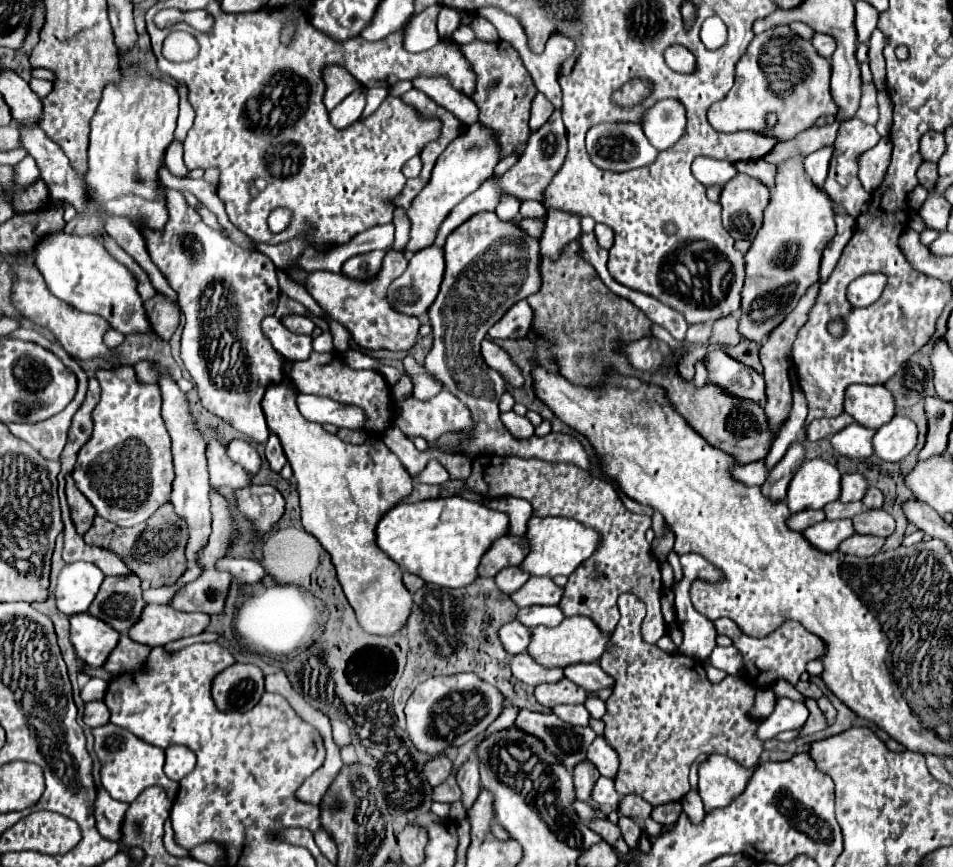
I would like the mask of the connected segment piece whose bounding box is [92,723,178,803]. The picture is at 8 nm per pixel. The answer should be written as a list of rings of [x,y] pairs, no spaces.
[[[112,723],[92,729],[92,735],[94,735],[94,751],[100,759],[100,781],[112,799],[132,803],[146,787],[152,787],[152,785],[166,789],[170,797],[176,795],[178,783],[168,779],[162,771],[164,749],[154,747],[154,745],[134,737],[130,731],[120,729]]]

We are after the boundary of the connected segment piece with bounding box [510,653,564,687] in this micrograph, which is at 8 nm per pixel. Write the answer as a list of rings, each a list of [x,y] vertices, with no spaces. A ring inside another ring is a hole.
[[[528,653],[514,655],[510,659],[510,669],[512,669],[512,675],[516,679],[520,679],[522,683],[528,683],[532,687],[538,683],[554,683],[554,681],[560,681],[564,677],[562,669],[542,667],[542,665],[534,663],[532,657],[528,657]]]

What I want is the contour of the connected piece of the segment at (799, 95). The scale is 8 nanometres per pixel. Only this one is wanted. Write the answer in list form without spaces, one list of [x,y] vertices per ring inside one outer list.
[[[780,25],[772,31],[764,31],[762,35],[756,35],[742,59],[736,63],[736,81],[732,91],[718,103],[714,103],[708,111],[710,125],[716,131],[732,133],[738,129],[752,129],[752,131],[764,131],[764,115],[774,111],[778,115],[776,127],[770,131],[778,141],[788,141],[796,137],[800,131],[814,125],[814,121],[822,115],[836,115],[838,105],[834,103],[832,91],[830,91],[830,61],[816,57],[814,47],[810,41],[796,37],[786,25]]]

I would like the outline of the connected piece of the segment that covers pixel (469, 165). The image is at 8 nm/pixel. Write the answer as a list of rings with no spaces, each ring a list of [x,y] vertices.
[[[480,121],[470,125],[464,135],[454,139],[438,157],[436,167],[432,171],[430,185],[426,185],[416,195],[412,207],[408,209],[412,229],[410,229],[410,241],[406,245],[406,251],[420,251],[432,245],[438,225],[462,199],[474,193],[494,173],[494,167],[498,165],[500,157],[502,157],[502,147],[498,145],[498,133],[494,133],[494,129],[482,125]]]

